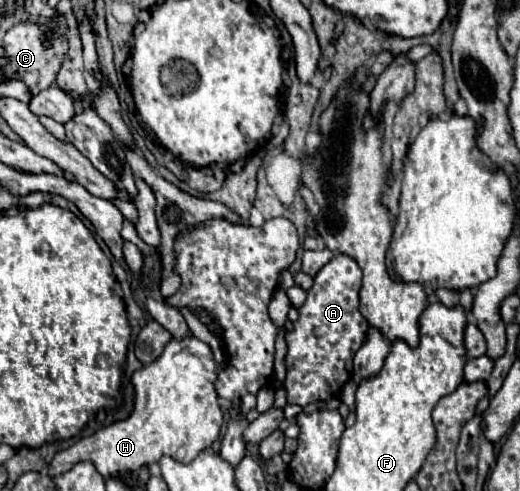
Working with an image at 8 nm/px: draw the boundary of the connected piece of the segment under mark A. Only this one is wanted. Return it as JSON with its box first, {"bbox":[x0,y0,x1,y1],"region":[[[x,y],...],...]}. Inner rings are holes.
{"bbox":[285,254,367,406],"region":[[[335,254],[313,278],[305,304],[299,308],[299,318],[293,328],[285,332],[285,392],[287,404],[307,406],[311,402],[327,402],[339,396],[345,382],[351,378],[353,354],[365,344],[367,320],[359,312],[361,268],[345,254]]]}

